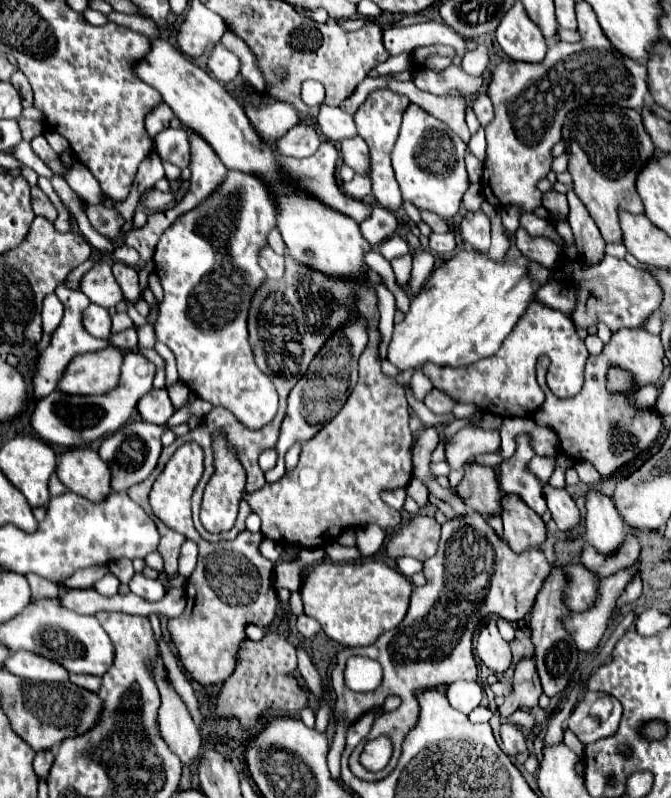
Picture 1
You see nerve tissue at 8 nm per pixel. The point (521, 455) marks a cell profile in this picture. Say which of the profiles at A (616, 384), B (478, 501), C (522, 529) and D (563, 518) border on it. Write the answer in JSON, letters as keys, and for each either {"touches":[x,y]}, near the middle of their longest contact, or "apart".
{"A":"apart","B":{"touches":[497,481]},"C":{"touches":[524,502]},"D":{"touches":[544,495]}}

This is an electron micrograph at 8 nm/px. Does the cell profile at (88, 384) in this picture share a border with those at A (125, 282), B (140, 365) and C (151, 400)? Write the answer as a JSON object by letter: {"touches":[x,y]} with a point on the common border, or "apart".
{"A":"apart","B":{"touches":[97,394]},"C":"apart"}

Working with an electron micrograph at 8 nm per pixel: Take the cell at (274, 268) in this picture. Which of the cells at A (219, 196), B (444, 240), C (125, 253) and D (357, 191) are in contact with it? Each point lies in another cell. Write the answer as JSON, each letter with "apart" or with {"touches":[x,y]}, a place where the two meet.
{"A":{"touches":[260,264]},"B":"apart","C":"apart","D":"apart"}

